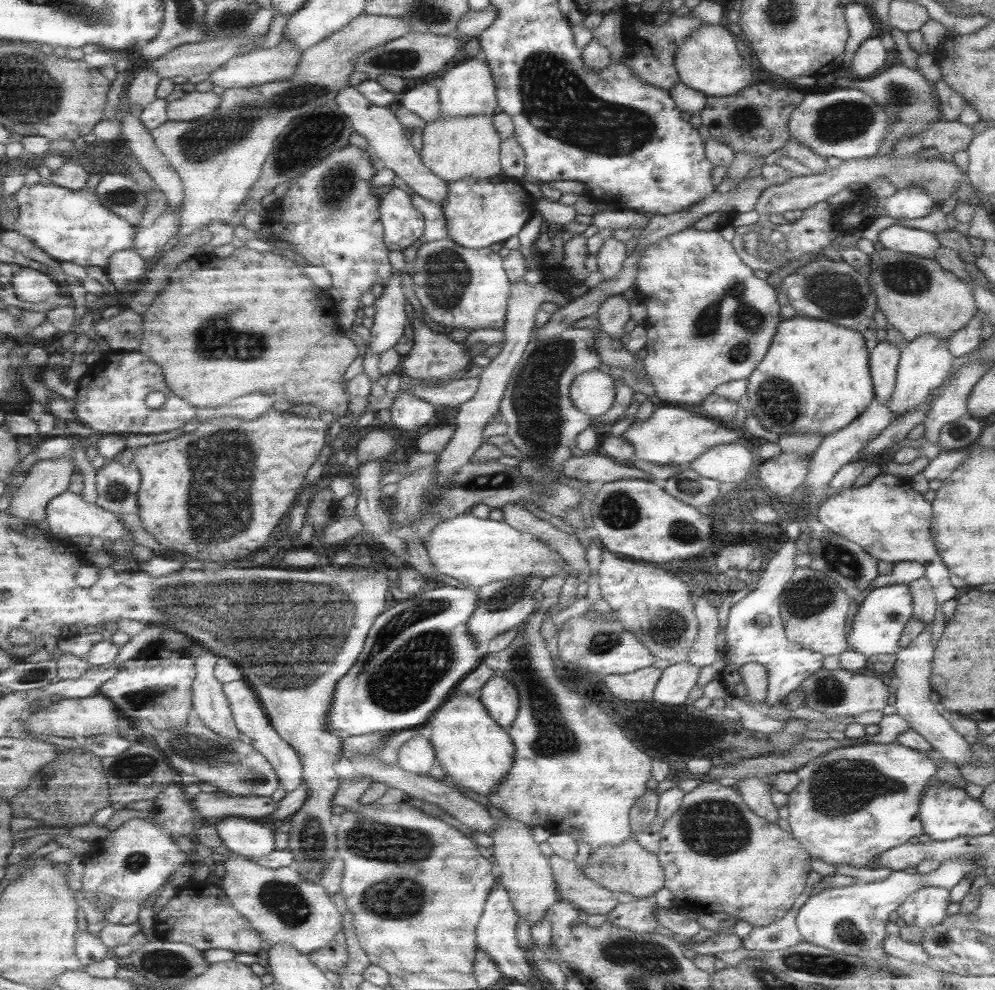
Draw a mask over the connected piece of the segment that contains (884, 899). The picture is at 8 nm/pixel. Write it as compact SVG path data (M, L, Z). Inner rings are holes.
M948 859L926 874L892 871L890 876L878 882L855 883L850 886L830 887L810 894L796 915L796 926L804 942L864 960L885 962L889 956L884 952L883 940L887 937L888 915L892 914L907 896L925 886L945 888L949 891L979 864L970 859Z

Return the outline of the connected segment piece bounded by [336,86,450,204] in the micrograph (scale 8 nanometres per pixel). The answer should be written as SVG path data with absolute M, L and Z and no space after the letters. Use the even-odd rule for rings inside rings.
M348 87L338 95L336 102L341 113L344 113L353 124L355 132L367 139L371 152L384 162L386 168L393 170L418 195L434 203L446 203L450 197L450 183L434 174L422 158L421 151L414 148L410 141L410 130L400 122L390 107L377 106L356 87Z

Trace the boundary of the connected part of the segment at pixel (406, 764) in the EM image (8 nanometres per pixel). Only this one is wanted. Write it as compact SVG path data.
M424 727L423 733L409 740L399 752L399 765L419 775L428 775L434 766L439 765L436 747L432 742L433 729Z

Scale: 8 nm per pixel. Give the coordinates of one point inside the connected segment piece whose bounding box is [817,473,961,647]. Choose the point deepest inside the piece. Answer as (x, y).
(900, 532)

